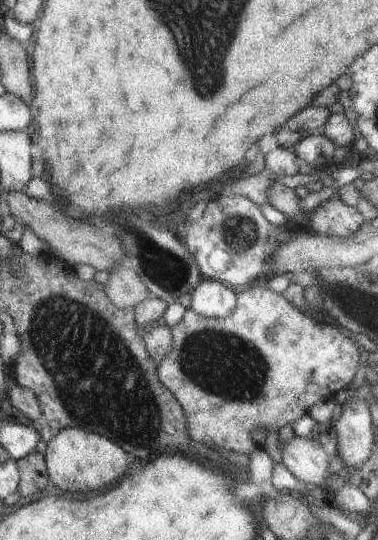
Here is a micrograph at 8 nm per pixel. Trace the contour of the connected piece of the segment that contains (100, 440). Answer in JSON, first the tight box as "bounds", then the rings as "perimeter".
{"bounds":[45,427,134,492],"perimeter":[[[66,427],[56,432],[47,443],[45,458],[47,473],[54,486],[70,492],[102,491],[117,484],[134,460],[113,440],[83,428]]]}

